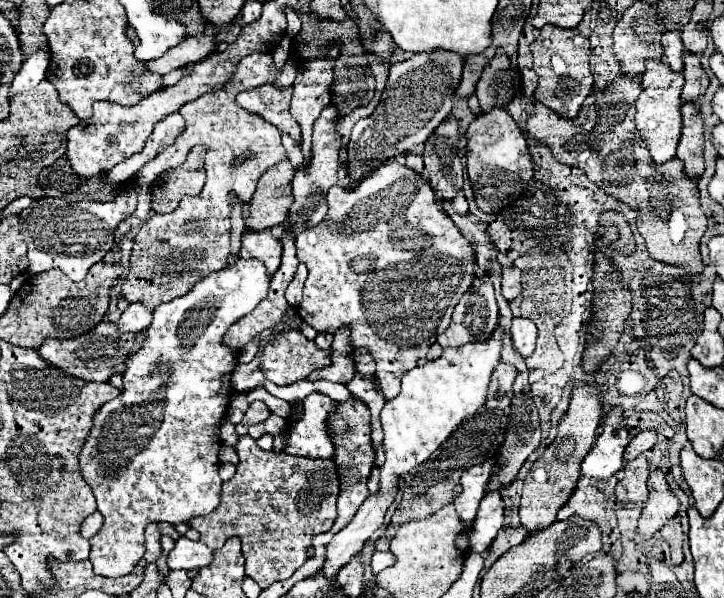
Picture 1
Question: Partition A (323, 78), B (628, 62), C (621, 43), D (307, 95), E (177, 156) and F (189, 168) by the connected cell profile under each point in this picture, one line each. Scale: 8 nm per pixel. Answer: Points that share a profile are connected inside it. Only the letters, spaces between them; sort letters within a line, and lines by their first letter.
A D
B C
E
F

